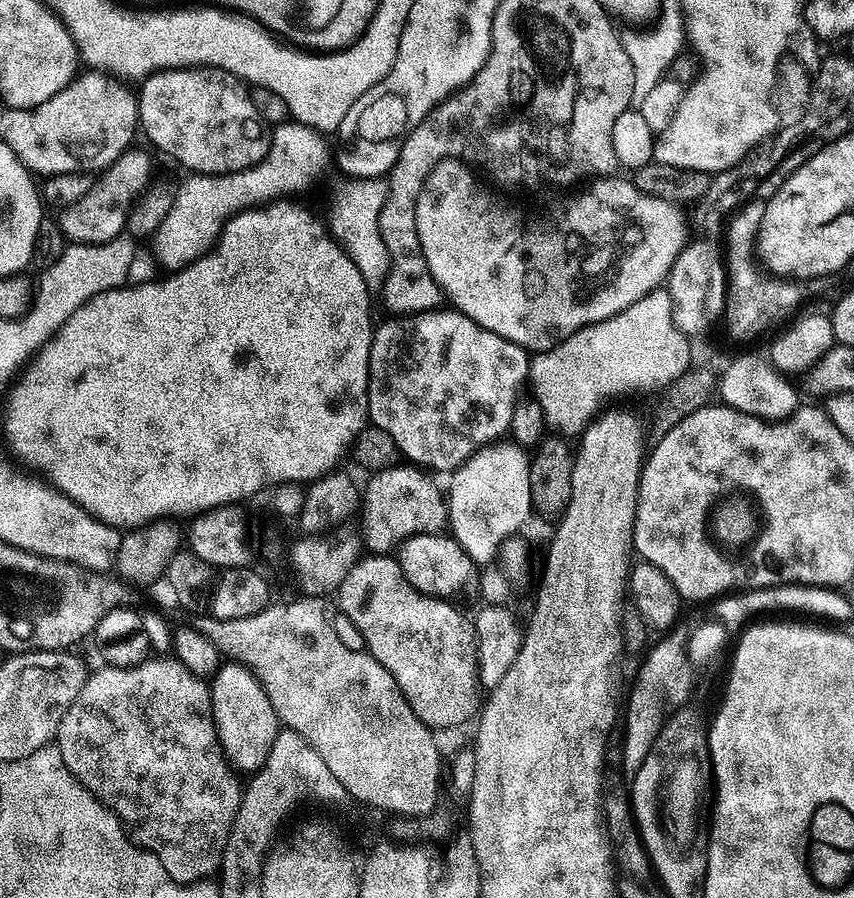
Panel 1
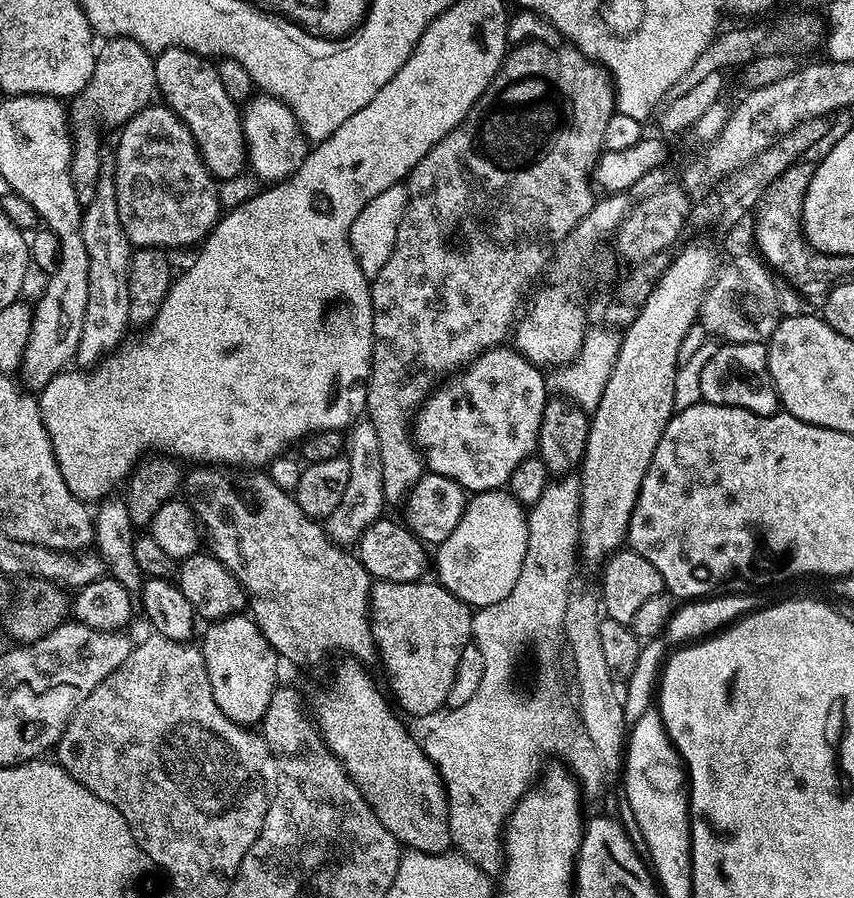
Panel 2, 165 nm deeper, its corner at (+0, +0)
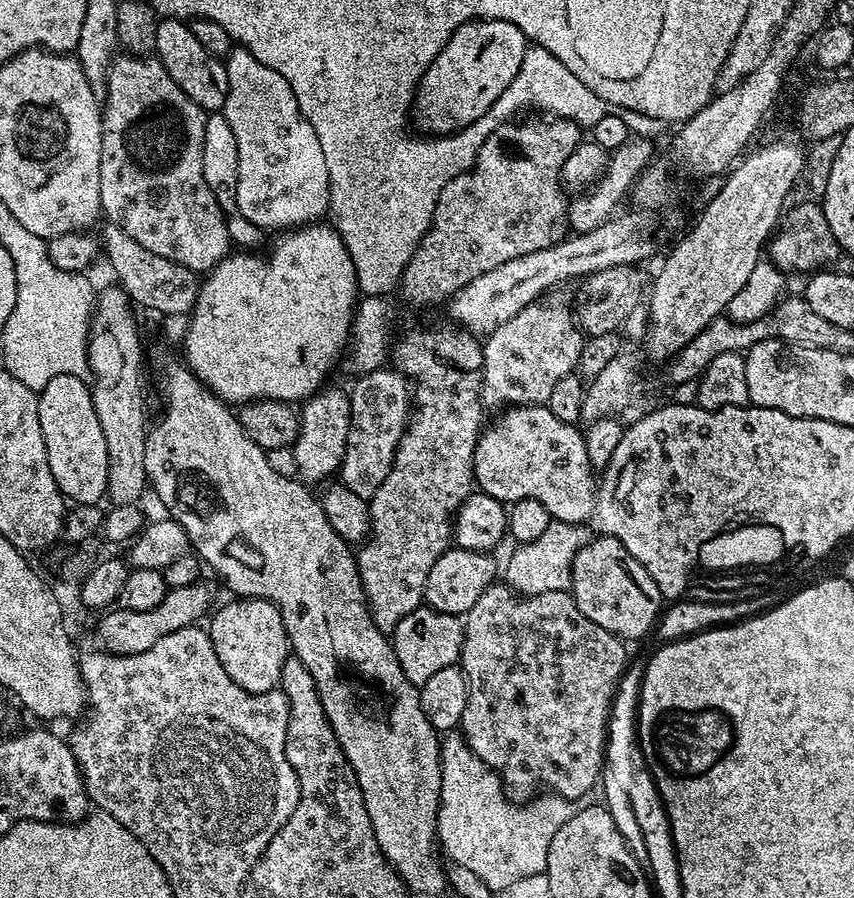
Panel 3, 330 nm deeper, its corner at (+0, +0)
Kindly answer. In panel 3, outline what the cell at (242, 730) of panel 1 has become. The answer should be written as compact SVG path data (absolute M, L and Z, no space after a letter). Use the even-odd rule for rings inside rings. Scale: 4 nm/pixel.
M232 598L229 604L217 607L211 613L212 625L207 625L214 654L222 662L222 670L247 692L270 692L279 685L284 665L290 659L286 626L282 626L282 614L269 600Z

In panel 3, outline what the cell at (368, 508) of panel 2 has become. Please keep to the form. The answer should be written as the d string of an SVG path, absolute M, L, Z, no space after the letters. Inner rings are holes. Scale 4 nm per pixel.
M385 366L373 372L363 373L360 380L350 388L352 413L348 419L346 450L340 463L339 479L354 494L371 501L377 486L390 474L396 457L396 448L404 436L404 429L414 407L407 376Z

